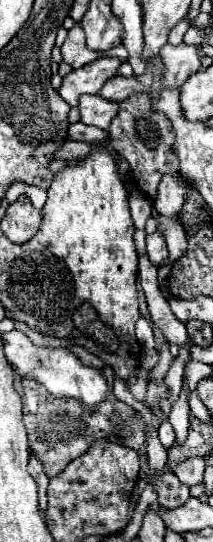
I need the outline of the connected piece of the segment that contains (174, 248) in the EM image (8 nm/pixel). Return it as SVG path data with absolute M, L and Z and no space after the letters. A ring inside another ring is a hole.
M157 217L157 223L161 225L161 229L165 229L165 237L167 237L167 249L169 249L169 257L167 261L159 267L159 279L165 281L167 275L169 275L169 269L171 265L183 257L187 253L187 239L181 237L181 225L177 225L175 217L171 219L165 219L165 217Z

